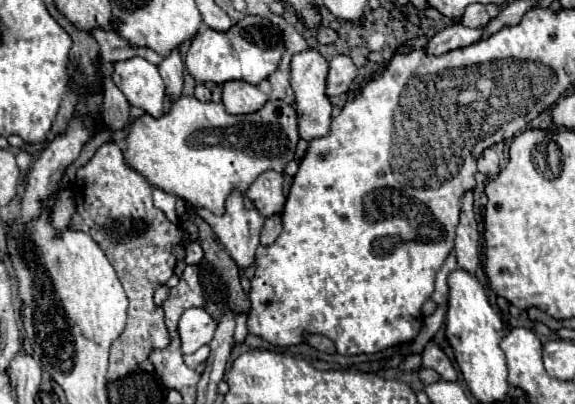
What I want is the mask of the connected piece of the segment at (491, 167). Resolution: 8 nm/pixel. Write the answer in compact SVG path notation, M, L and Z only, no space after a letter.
M485 149L483 155L477 159L477 169L483 173L487 179L495 177L499 173L499 157L493 149Z

